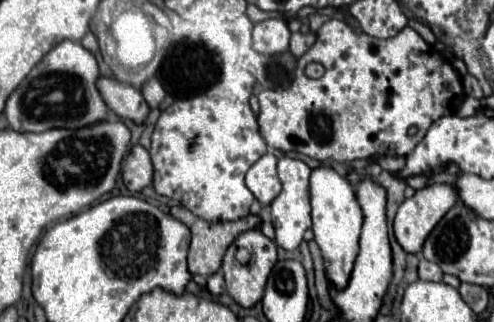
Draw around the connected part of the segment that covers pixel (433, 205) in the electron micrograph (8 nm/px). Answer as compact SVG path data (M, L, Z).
M428 184L412 198L406 198L394 218L394 234L406 252L420 252L426 236L438 224L438 220L458 202L458 188L454 184Z

